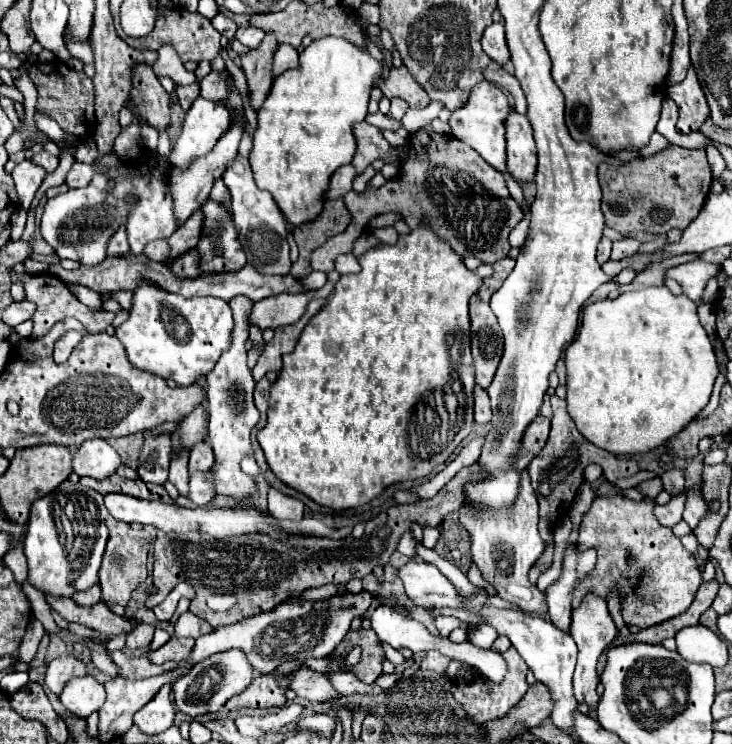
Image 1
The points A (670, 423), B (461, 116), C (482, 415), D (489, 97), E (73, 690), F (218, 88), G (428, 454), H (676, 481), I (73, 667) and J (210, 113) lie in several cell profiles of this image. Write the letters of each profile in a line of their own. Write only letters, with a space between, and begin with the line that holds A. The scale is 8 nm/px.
A
B D
C
E
F
G
H
I
J

